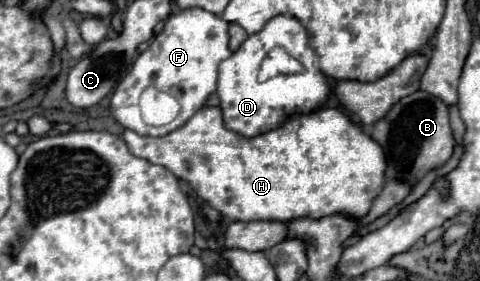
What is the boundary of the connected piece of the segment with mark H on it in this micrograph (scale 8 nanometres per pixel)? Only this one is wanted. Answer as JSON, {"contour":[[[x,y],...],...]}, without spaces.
{"contour":[[[202,107],[184,127],[164,137],[142,137],[126,129],[122,139],[136,157],[162,165],[176,177],[188,181],[202,201],[232,221],[266,219],[288,223],[298,217],[318,219],[334,213],[360,217],[368,213],[372,199],[384,185],[384,151],[338,109],[318,109],[308,115],[290,115],[278,129],[262,133],[250,139],[250,143],[248,137],[224,127],[220,107]]]}

